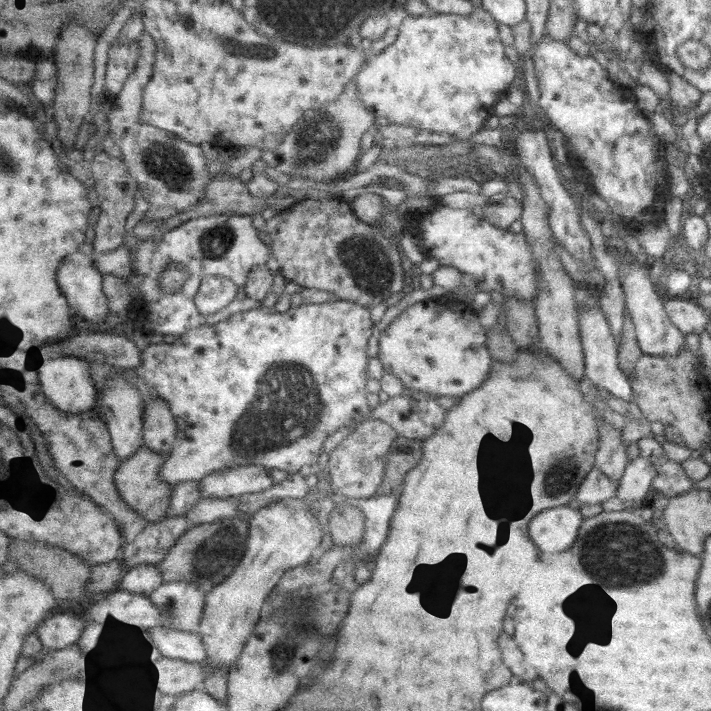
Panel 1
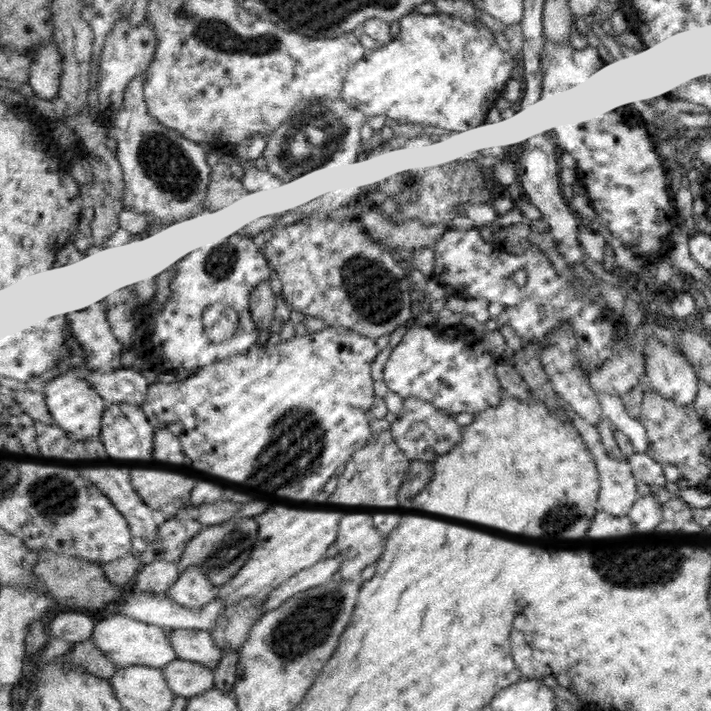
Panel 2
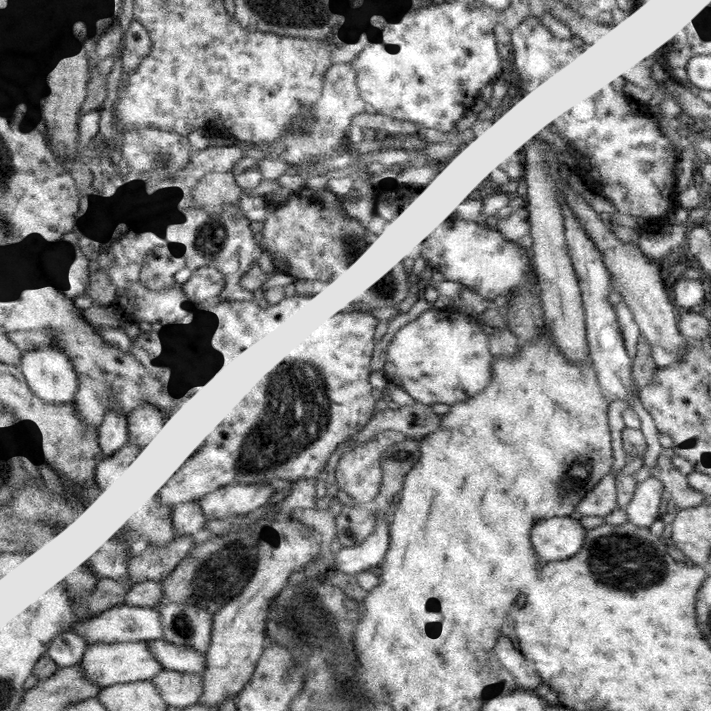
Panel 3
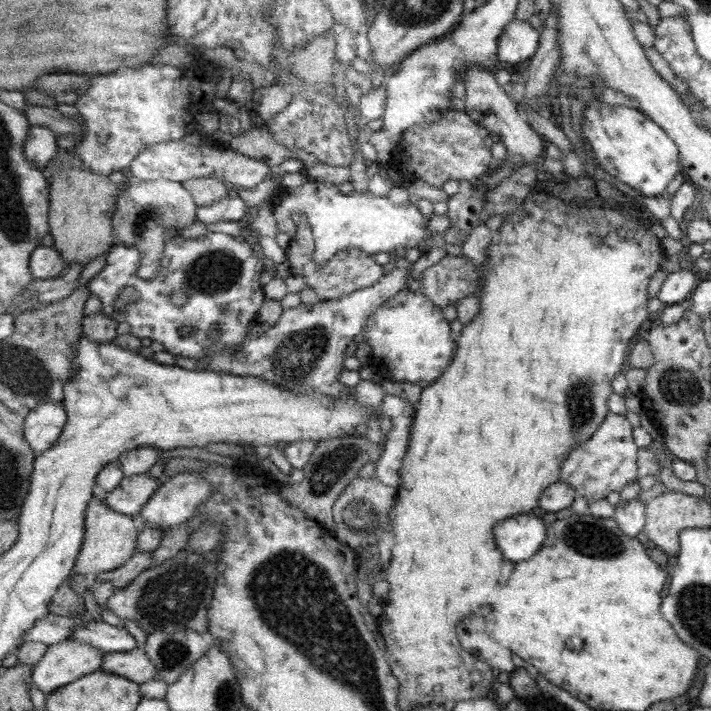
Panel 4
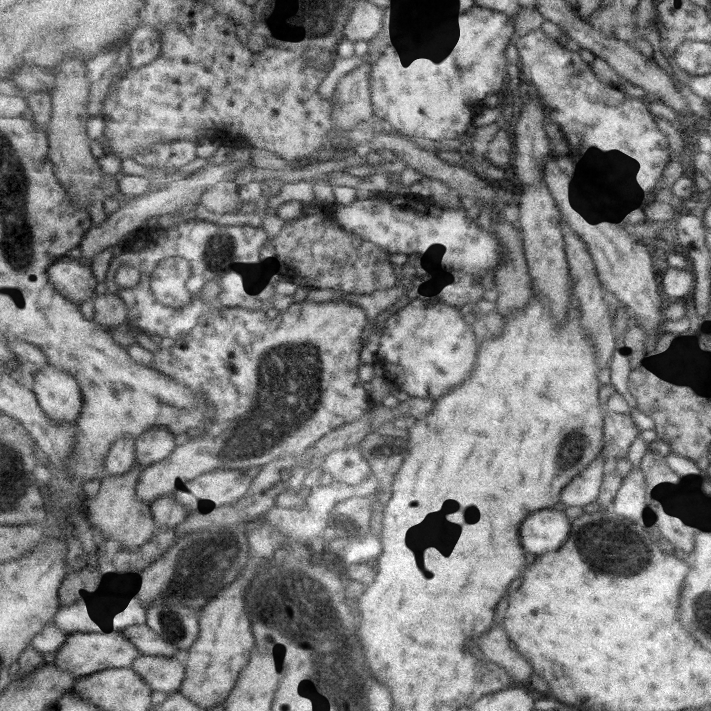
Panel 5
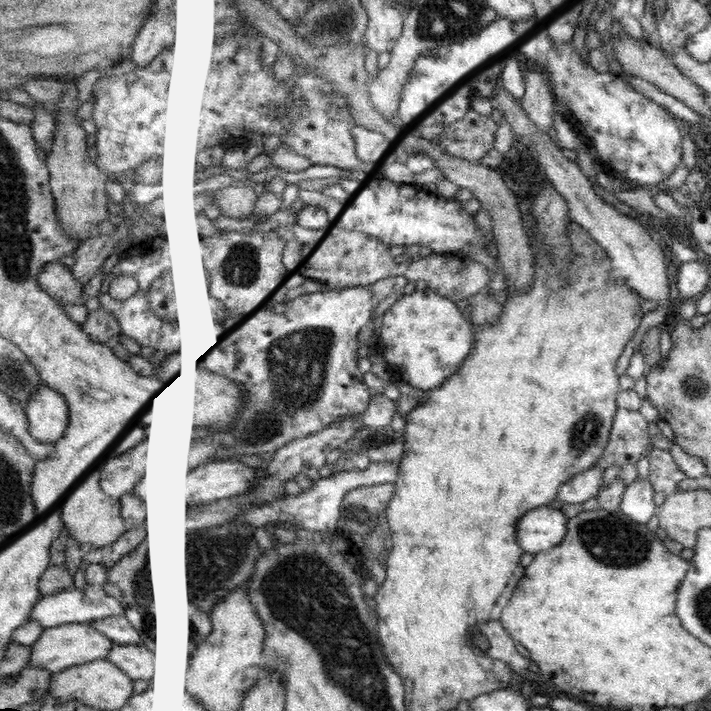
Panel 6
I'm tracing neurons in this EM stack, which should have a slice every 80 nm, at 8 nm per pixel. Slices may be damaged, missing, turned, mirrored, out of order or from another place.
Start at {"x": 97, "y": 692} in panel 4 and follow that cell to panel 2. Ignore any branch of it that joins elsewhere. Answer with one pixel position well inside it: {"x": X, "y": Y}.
{"x": 146, "y": 692}

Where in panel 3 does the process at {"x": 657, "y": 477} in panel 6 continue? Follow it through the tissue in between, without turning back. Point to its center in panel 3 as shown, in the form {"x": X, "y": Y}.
{"x": 678, "y": 496}

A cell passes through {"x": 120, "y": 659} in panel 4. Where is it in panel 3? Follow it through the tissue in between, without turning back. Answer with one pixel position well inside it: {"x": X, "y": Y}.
{"x": 183, "y": 690}

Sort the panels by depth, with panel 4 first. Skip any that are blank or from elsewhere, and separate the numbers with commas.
4, 6, 5, 3, 1, 2

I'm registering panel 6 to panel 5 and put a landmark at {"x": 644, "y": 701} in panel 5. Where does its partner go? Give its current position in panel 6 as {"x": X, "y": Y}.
{"x": 650, "y": 698}

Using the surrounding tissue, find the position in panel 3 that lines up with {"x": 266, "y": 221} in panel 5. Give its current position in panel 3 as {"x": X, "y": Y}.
{"x": 258, "y": 212}

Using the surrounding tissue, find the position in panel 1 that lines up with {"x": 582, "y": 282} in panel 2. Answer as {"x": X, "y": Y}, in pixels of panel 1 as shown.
{"x": 577, "y": 258}

